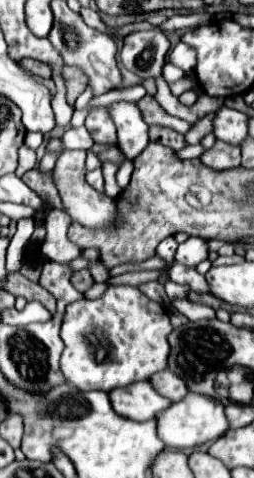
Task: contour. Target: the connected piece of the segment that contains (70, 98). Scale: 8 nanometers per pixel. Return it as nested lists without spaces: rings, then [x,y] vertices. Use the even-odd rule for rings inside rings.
[[[69,65],[63,69],[63,77],[65,77],[65,85],[67,85],[67,103],[73,105],[77,95],[87,87],[87,79],[81,73],[81,69],[73,69]]]

